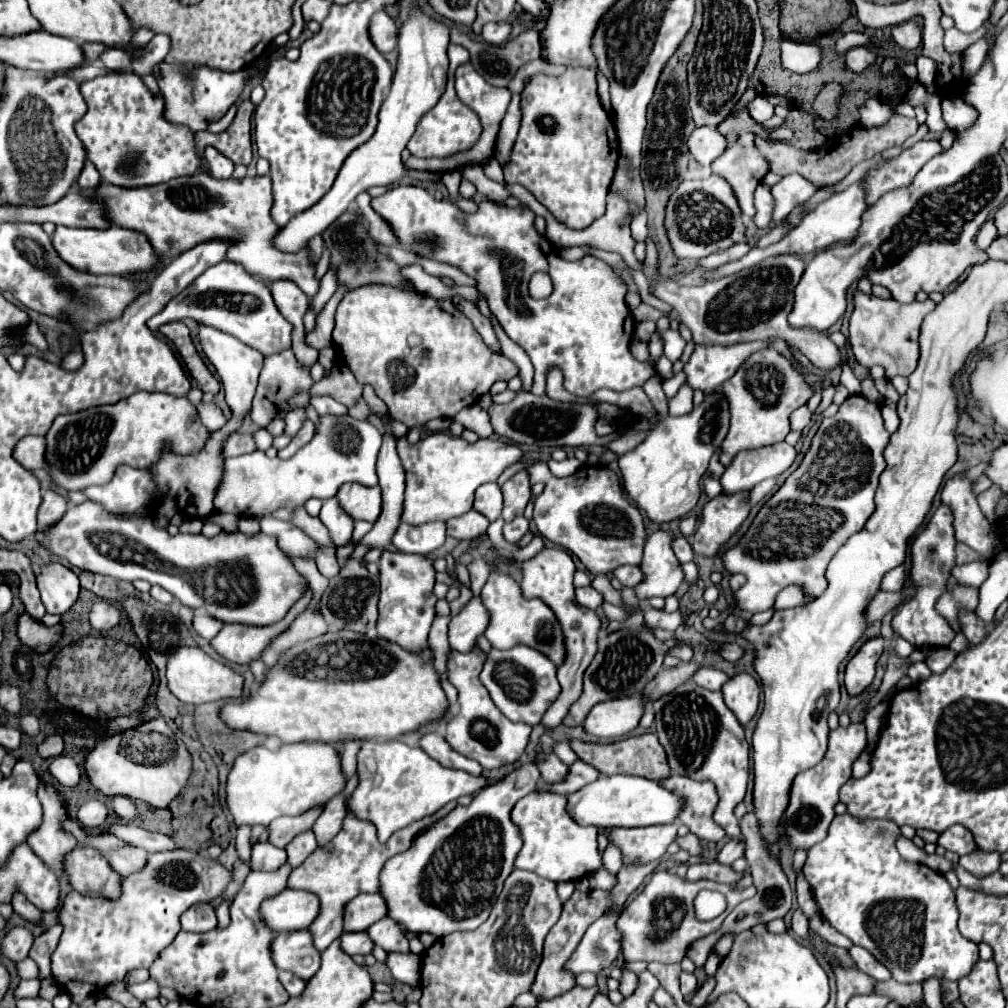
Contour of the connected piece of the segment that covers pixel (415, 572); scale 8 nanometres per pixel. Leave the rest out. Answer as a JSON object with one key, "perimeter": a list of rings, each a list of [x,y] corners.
{"perimeter":[[[382,552],[380,556],[380,604],[378,604],[378,636],[404,648],[406,652],[424,652],[428,648],[430,624],[436,616],[432,594],[436,582],[434,562],[422,554]]]}

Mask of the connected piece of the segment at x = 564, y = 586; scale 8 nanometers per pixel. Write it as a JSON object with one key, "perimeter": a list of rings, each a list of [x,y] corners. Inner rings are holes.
{"perimeter":[[[544,548],[544,552],[540,552],[538,556],[534,556],[532,560],[522,564],[520,588],[522,588],[524,596],[540,598],[542,602],[546,602],[552,608],[552,612],[556,612],[556,618],[560,620],[560,624],[564,628],[564,638],[568,644],[568,660],[564,660],[564,664],[558,668],[558,682],[560,682],[562,690],[560,690],[558,698],[552,702],[552,706],[546,710],[546,714],[542,716],[542,722],[540,722],[548,730],[556,728],[568,714],[570,706],[580,698],[584,670],[588,668],[594,654],[598,652],[598,634],[600,634],[602,622],[594,610],[588,610],[588,608],[582,608],[580,604],[576,604],[575,587],[572,584],[576,570],[570,554],[562,548]]]}

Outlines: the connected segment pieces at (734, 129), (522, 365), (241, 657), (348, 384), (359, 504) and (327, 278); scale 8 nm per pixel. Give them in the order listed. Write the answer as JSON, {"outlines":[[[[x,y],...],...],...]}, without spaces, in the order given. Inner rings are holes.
{"outlines":[[[[748,88],[748,90],[744,92],[744,96],[738,100],[738,104],[734,106],[734,112],[730,112],[730,116],[728,116],[722,124],[718,124],[720,134],[722,134],[728,142],[736,140],[736,136],[738,136],[740,132],[760,134],[760,132],[764,130],[762,126],[758,126],[758,124],[748,116],[748,110],[746,110],[748,102],[750,102],[754,96],[756,96],[756,92],[754,92],[752,88]]],[[[492,314],[490,316],[490,322],[492,322],[492,328],[494,328],[494,332],[496,332],[496,336],[498,336],[498,340],[500,340],[500,350],[502,350],[502,354],[506,356],[506,358],[510,358],[516,366],[518,366],[518,376],[522,378],[522,382],[524,382],[524,390],[530,390],[530,386],[532,386],[532,376],[534,376],[534,368],[532,368],[532,362],[530,362],[530,358],[528,358],[528,354],[516,344],[516,342],[512,342],[506,334],[504,334],[504,330],[502,330],[502,326],[500,326],[500,322],[498,322],[498,318]]],[[[308,590],[306,596],[294,604],[288,616],[282,622],[276,622],[272,626],[252,628],[252,626],[242,626],[242,624],[224,624],[218,636],[210,640],[210,646],[214,648],[216,654],[220,654],[222,658],[230,662],[248,664],[250,660],[260,658],[260,652],[268,646],[268,642],[286,630],[290,620],[308,606],[310,598],[312,598],[312,592]]],[[[341,364],[340,369],[338,365],[334,365],[332,369],[333,372],[328,378],[320,380],[320,386],[310,388],[310,398],[332,396],[346,408],[350,408],[362,396],[362,386],[356,382],[347,366]]],[[[344,484],[340,486],[336,500],[354,520],[374,522],[380,516],[380,486],[364,488],[360,484]]],[[[328,270],[328,272],[322,276],[322,280],[320,280],[320,290],[318,290],[318,294],[314,296],[314,300],[312,300],[316,314],[318,314],[318,312],[322,310],[322,306],[332,298],[334,290],[336,290],[336,276],[334,276],[332,270]]]]}

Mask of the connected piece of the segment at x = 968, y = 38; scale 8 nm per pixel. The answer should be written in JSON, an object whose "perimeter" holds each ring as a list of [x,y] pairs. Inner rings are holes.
{"perimeter":[[[986,20],[986,24],[984,24],[980,30],[972,32],[972,34],[964,34],[964,32],[960,32],[958,28],[946,30],[946,32],[944,32],[944,48],[949,53],[964,52],[970,44],[974,44],[978,38],[982,38],[982,36],[986,34],[988,22],[990,22],[990,20]]]}

